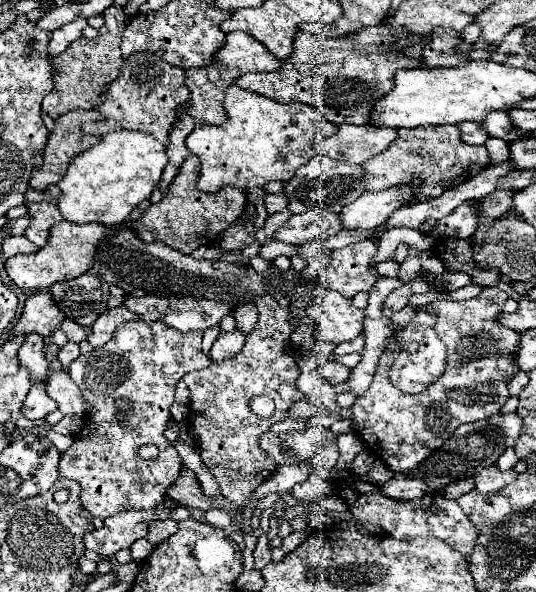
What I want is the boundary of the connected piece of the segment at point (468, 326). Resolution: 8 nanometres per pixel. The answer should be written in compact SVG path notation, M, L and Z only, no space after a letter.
M482 288L482 292L476 298L462 300L462 302L434 302L430 308L436 310L436 324L434 330L438 338L448 346L448 366L446 372L436 380L436 384L430 384L424 392L420 394L406 394L398 388L392 386L388 380L386 372L392 366L392 362L398 356L398 342L392 338L388 348L384 350L380 364L376 368L374 380L370 388L366 390L364 396L360 396L354 406L350 408L354 418L352 418L352 428L358 434L358 438L366 444L366 450L376 456L378 460L386 462L392 472L396 474L406 474L414 470L422 460L426 460L452 432L466 422L476 422L482 418L490 418L492 414L498 414L500 408L506 404L510 398L508 392L508 382L516 374L516 368L512 368L512 352L516 352L516 344L520 340L518 332L512 332L510 328L500 328L496 324L496 316L500 316L504 302L508 300L508 294L500 288Z

